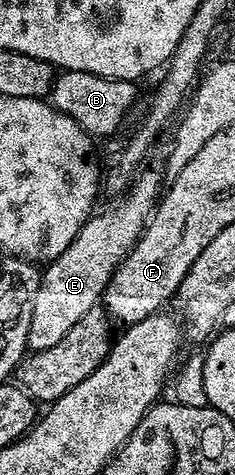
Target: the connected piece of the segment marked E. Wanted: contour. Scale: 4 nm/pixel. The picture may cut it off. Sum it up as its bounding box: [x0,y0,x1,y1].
[27,171,161,352]

